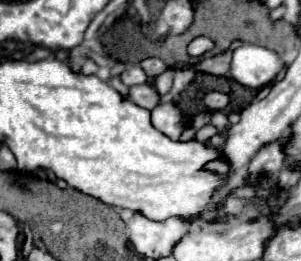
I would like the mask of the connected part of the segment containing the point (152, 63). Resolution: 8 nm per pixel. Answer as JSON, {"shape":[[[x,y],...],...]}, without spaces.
{"shape":[[[156,57],[142,61],[142,63],[140,63],[140,67],[146,71],[146,75],[148,75],[150,79],[158,77],[162,71],[166,71],[166,69],[168,69],[168,67],[166,67],[166,63],[164,63],[162,59],[156,59]]]}

